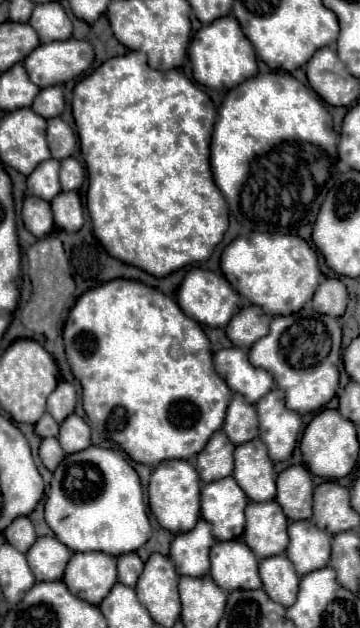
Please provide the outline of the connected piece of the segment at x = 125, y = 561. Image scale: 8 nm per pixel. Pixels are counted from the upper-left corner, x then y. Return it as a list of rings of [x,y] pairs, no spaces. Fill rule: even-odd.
[[[126,553],[124,557],[118,557],[118,581],[120,583],[134,587],[142,569],[144,569],[144,563],[136,553]]]

